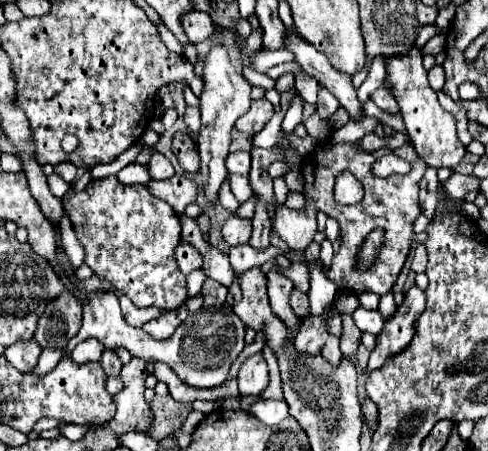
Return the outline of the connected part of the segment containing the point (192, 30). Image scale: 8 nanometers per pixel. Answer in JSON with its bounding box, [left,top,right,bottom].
[181,10,215,44]

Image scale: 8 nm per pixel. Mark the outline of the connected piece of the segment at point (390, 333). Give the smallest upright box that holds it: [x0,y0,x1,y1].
[367,286,425,374]

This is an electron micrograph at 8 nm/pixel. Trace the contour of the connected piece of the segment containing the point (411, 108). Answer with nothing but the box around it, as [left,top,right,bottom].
[387,48,465,168]

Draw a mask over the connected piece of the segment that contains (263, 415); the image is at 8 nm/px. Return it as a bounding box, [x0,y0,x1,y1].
[251,398,289,426]

